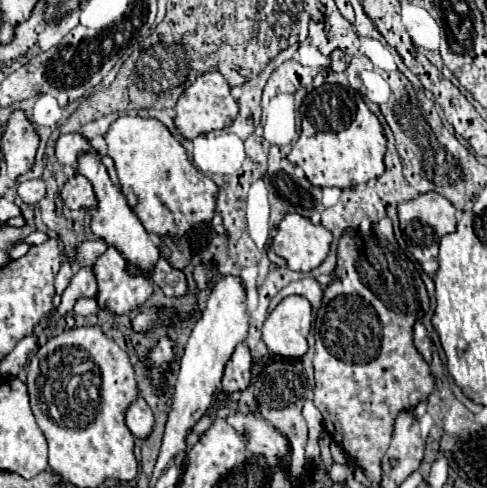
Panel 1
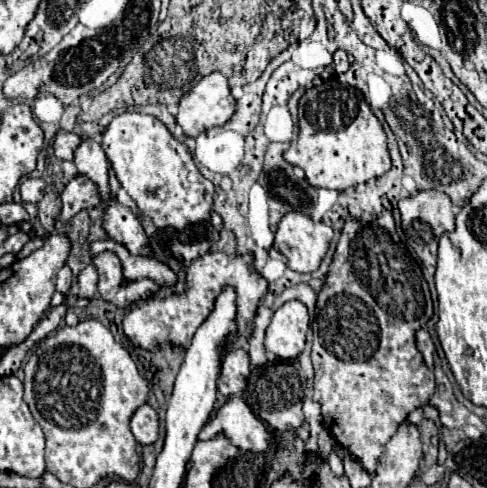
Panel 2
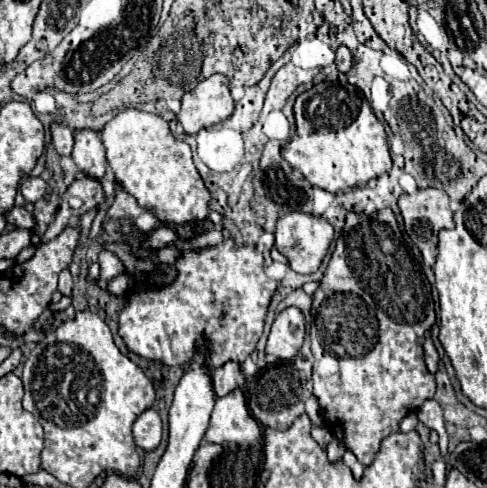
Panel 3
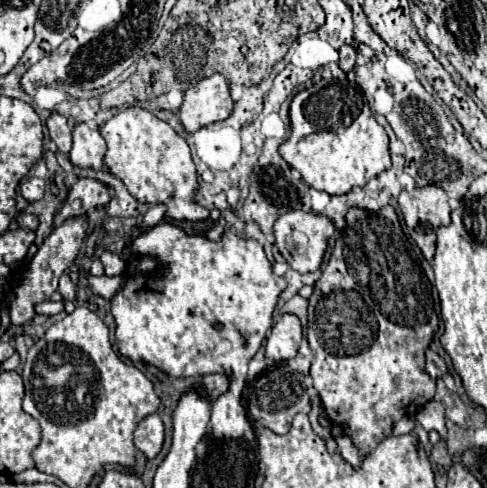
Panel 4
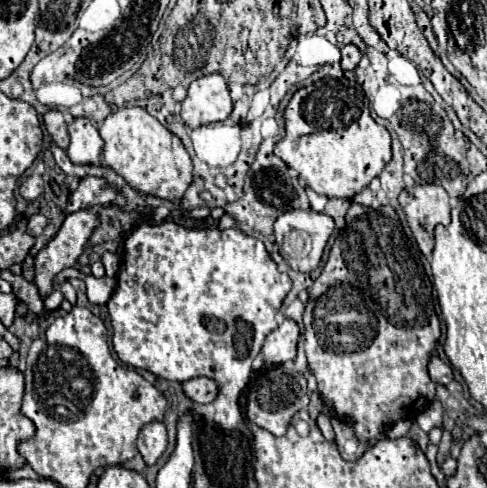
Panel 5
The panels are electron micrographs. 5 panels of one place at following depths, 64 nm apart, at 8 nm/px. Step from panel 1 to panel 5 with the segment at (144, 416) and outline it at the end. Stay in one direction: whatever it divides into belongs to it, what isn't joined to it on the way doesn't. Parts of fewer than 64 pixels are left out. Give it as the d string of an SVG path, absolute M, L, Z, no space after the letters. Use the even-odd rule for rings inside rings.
M152 420L148 422L142 430L140 430L140 436L138 436L138 450L140 454L144 456L144 462L146 466L152 466L156 464L156 460L162 456L162 452L166 450L166 444L168 444L168 438L166 438L166 426L158 420Z

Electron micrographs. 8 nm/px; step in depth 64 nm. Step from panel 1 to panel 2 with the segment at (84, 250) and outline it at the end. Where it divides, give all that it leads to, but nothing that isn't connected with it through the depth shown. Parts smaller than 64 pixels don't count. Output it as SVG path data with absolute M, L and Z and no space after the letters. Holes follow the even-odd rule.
M98 240L90 242L90 254L98 256L100 252L114 252L122 260L124 266L124 276L126 280L140 280L140 278L150 278L162 288L172 288L178 282L176 272L172 272L164 262L156 258L144 258L144 256L132 256L122 244L114 240Z

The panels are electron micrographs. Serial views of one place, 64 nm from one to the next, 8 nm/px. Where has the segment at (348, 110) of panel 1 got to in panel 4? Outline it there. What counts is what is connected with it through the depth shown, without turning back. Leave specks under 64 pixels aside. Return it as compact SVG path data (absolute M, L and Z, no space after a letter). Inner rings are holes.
M322 78L318 84L298 92L290 106L290 122L292 134L280 146L280 156L302 174L302 180L322 192L328 194L346 194L356 186L364 186L370 178L376 178L380 172L390 168L390 152L388 152L388 134L376 122L364 92L354 82L340 82L336 78Z

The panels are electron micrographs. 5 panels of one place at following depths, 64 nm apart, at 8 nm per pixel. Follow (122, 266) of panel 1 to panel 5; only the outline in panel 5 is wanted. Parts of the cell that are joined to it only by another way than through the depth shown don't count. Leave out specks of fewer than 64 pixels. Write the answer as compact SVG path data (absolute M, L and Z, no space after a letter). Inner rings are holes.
M104 252L102 254L102 264L106 268L106 276L116 276L116 272L120 268L120 258L114 252Z

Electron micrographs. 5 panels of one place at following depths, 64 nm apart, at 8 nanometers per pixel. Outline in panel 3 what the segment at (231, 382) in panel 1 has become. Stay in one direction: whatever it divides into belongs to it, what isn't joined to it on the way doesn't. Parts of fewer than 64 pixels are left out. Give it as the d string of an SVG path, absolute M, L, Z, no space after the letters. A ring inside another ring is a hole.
M228 360L226 364L222 364L220 368L216 368L212 372L212 380L214 380L216 396L226 396L226 394L230 394L232 390L236 390L244 384L246 374L244 374L240 362Z

